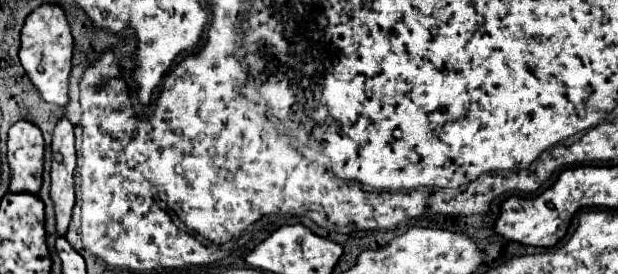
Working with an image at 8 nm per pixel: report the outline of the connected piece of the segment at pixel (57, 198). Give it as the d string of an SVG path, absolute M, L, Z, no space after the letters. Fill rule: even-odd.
M67 117L57 121L53 131L53 169L51 169L51 199L55 203L57 233L65 235L75 205L73 171L75 171L75 139L73 125Z

